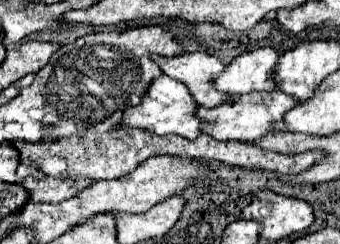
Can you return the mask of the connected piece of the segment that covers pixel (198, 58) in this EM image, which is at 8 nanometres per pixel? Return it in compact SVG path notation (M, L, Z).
M206 52L180 54L174 58L162 58L152 54L152 60L160 66L164 74L186 84L198 106L212 108L228 100L226 94L220 94L214 88L214 78L226 68L216 56L210 56Z

